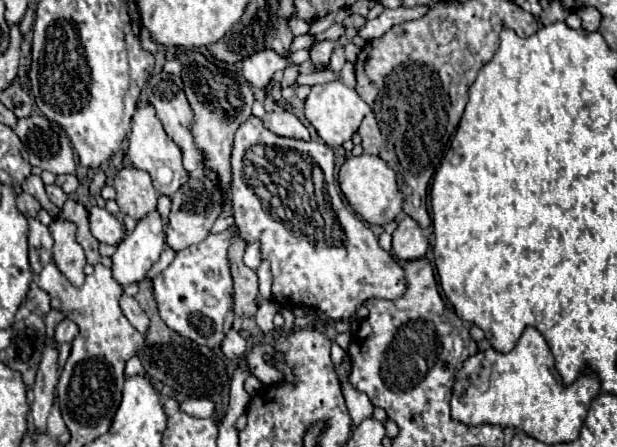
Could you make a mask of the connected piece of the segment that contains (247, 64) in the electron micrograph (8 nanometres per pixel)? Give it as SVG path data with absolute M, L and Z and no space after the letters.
M263 50L243 60L243 76L251 86L265 88L277 70L285 70L287 66L293 66L293 64L301 66L301 62L305 60L309 60L307 50L293 52L289 58L283 58L273 50Z

